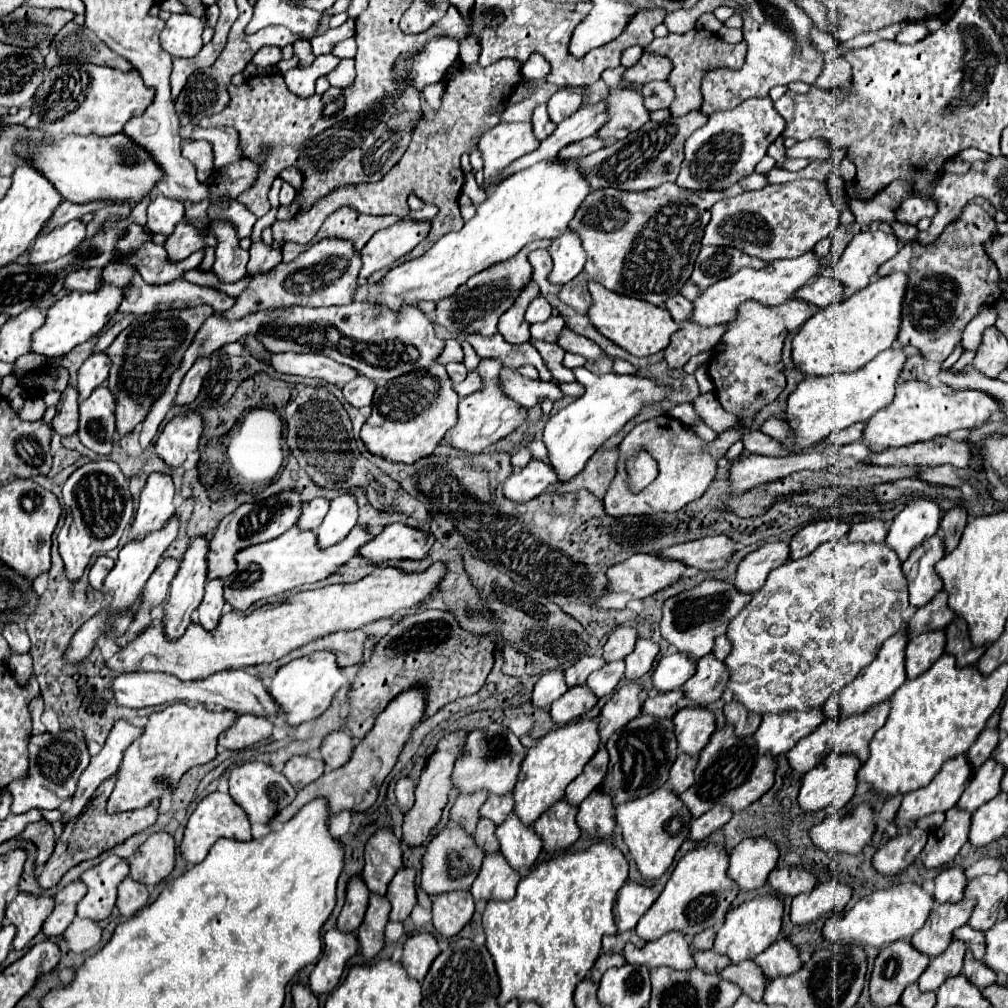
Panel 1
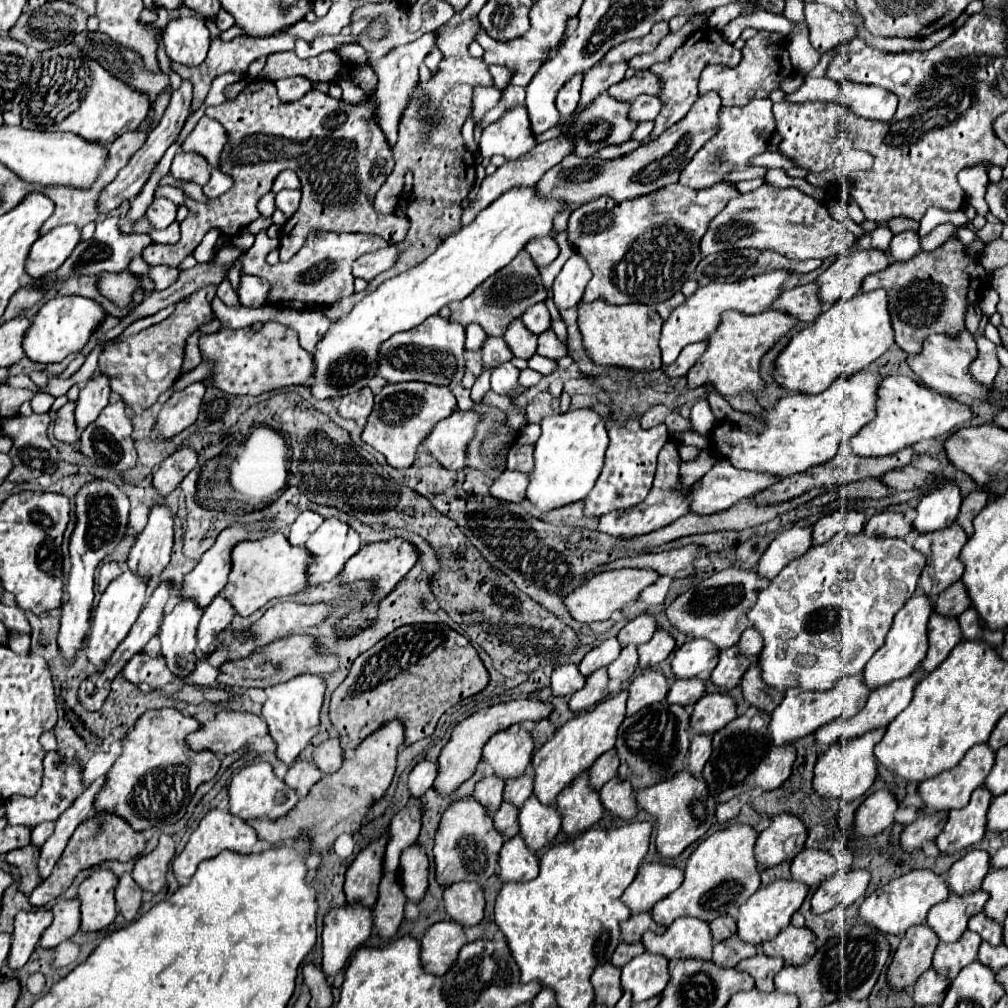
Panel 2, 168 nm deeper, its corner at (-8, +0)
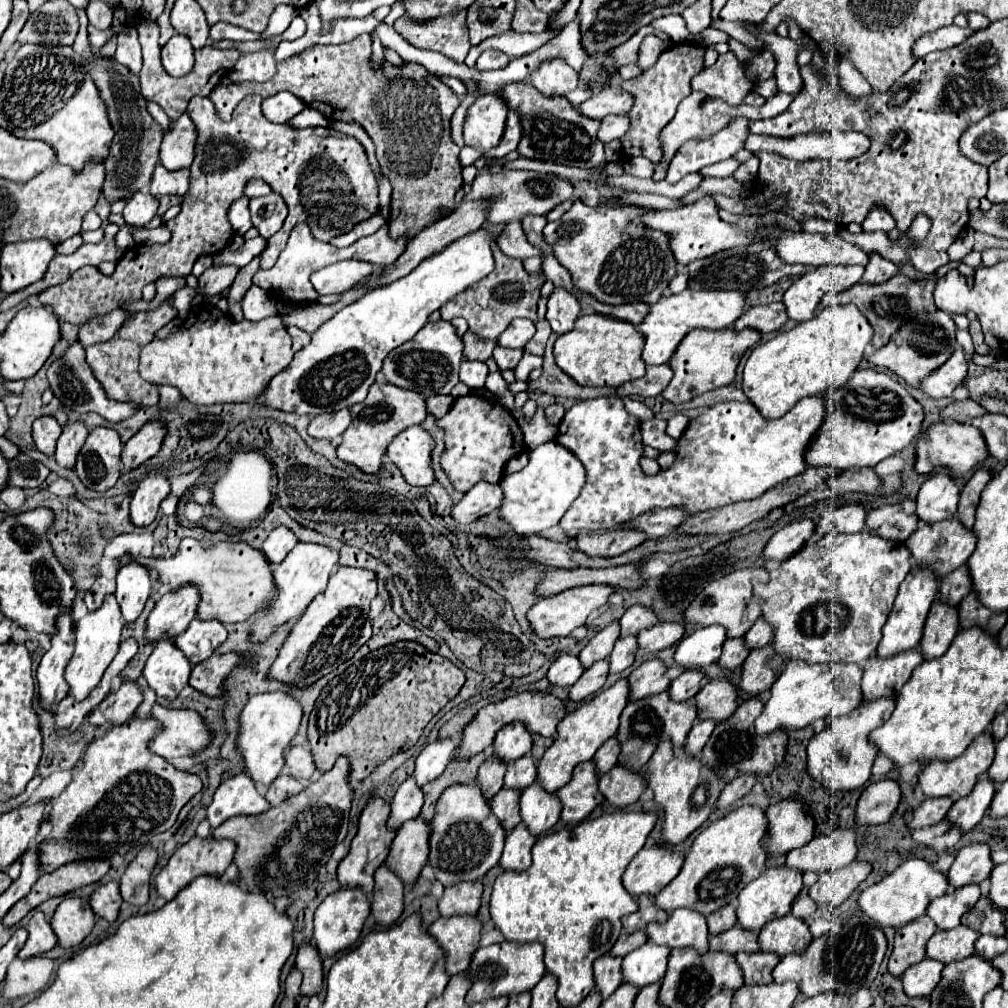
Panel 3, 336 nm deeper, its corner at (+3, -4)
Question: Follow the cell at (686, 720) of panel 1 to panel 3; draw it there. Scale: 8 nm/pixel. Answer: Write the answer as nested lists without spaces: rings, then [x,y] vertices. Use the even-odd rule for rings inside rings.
[[[711,680],[695,696],[697,720],[711,718],[723,722],[737,708],[737,690],[727,680]]]

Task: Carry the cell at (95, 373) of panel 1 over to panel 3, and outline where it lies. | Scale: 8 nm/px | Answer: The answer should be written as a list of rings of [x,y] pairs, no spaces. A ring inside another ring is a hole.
[[[69,420],[65,426],[63,426],[63,434],[59,436],[59,442],[57,442],[57,450],[55,450],[55,458],[59,462],[59,466],[65,466],[65,468],[73,468],[75,466],[75,458],[87,438],[89,430],[85,426],[85,422],[81,420]]]

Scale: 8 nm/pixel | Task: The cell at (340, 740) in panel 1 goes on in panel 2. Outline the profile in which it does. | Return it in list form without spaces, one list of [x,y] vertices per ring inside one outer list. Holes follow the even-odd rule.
[[[338,738],[324,740],[320,746],[314,748],[312,760],[322,770],[322,774],[335,772],[342,766],[342,748],[338,746]]]

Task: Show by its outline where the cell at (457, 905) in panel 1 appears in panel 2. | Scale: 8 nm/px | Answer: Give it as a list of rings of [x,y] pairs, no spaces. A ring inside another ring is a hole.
[[[458,882],[444,888],[446,914],[466,928],[476,926],[484,918],[484,904],[484,892],[478,882]]]

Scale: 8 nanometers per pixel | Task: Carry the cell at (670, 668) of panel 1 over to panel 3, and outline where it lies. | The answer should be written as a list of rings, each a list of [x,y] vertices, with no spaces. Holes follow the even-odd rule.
[[[723,626],[697,628],[693,634],[685,636],[675,652],[675,664],[685,670],[701,670],[719,660],[721,646],[725,642]]]

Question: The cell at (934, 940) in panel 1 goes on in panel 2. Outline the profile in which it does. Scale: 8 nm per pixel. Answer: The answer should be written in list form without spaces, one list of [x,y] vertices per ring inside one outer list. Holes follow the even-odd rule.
[[[984,890],[966,896],[950,894],[944,902],[934,906],[934,910],[930,910],[928,926],[938,934],[942,942],[954,942],[964,934],[970,916],[984,910],[988,898],[990,896]]]

